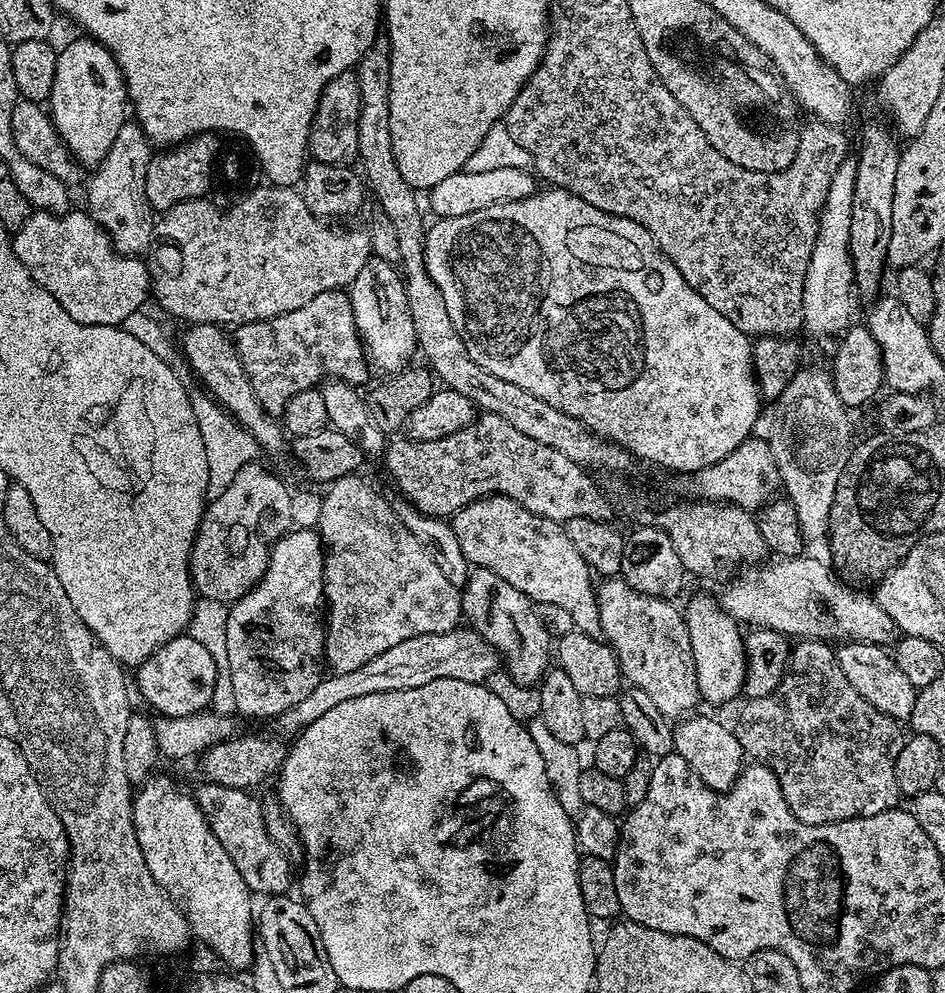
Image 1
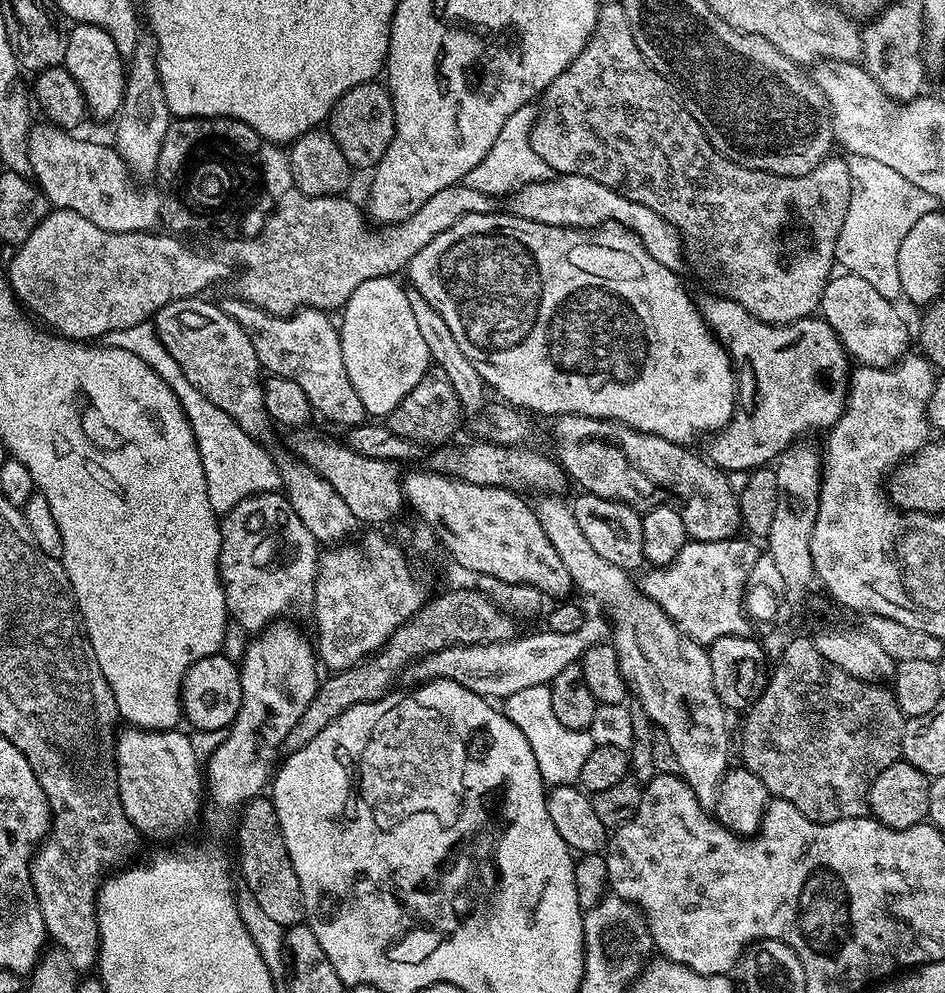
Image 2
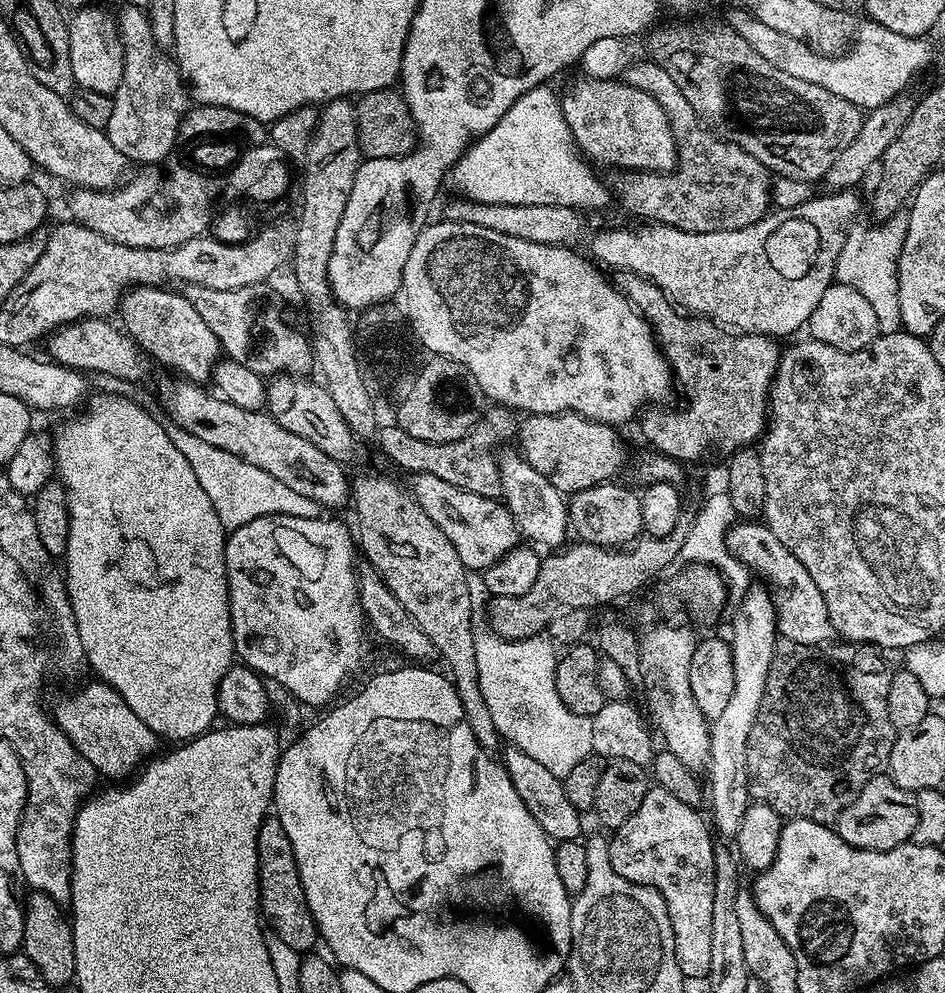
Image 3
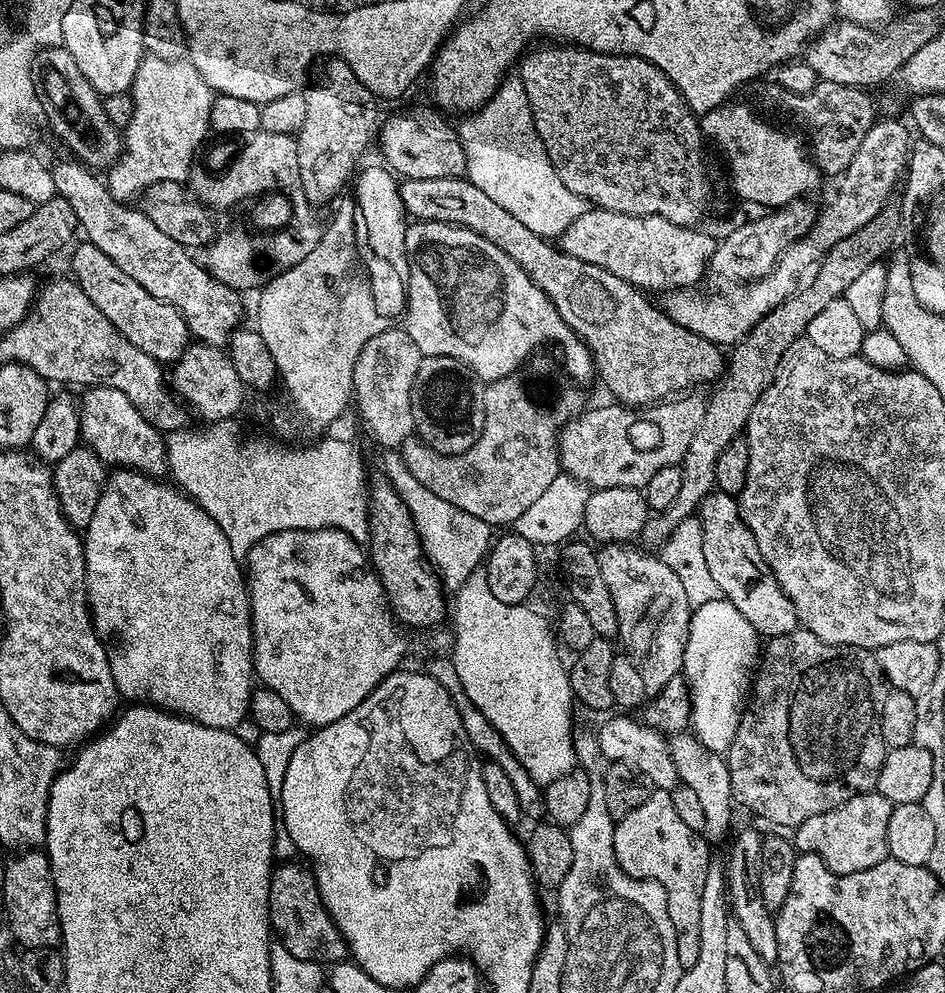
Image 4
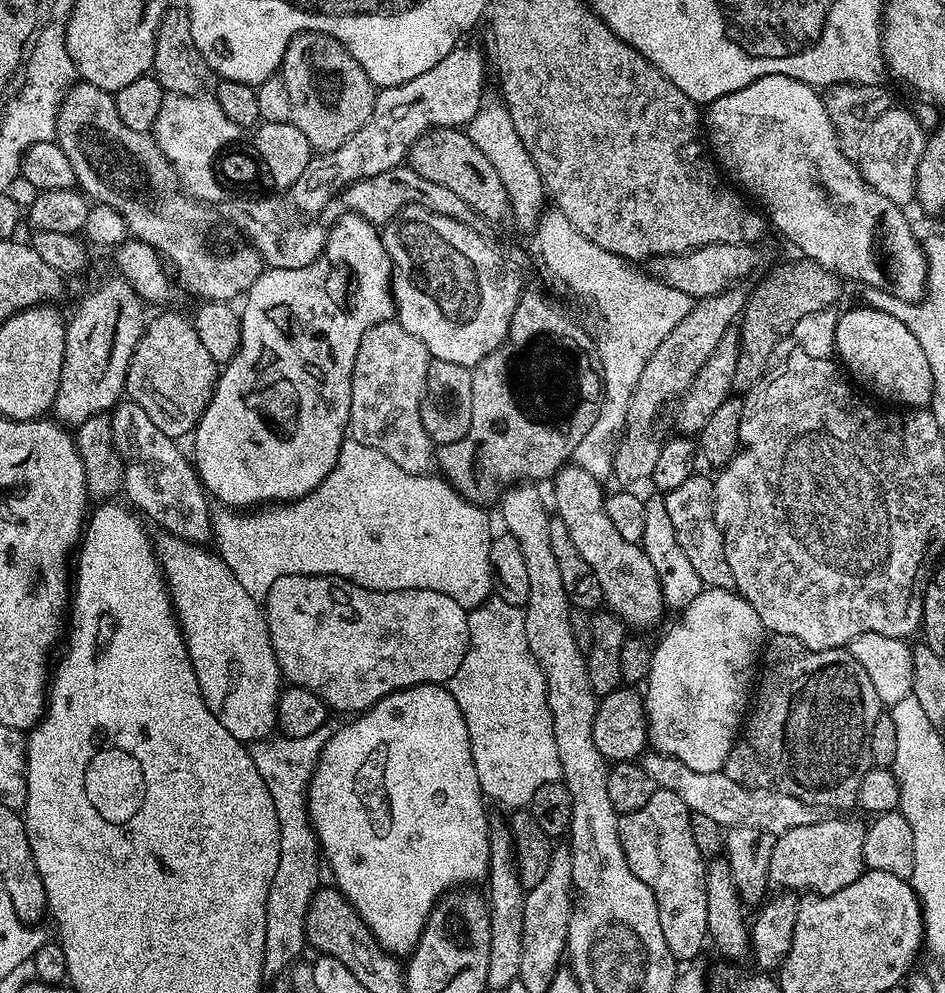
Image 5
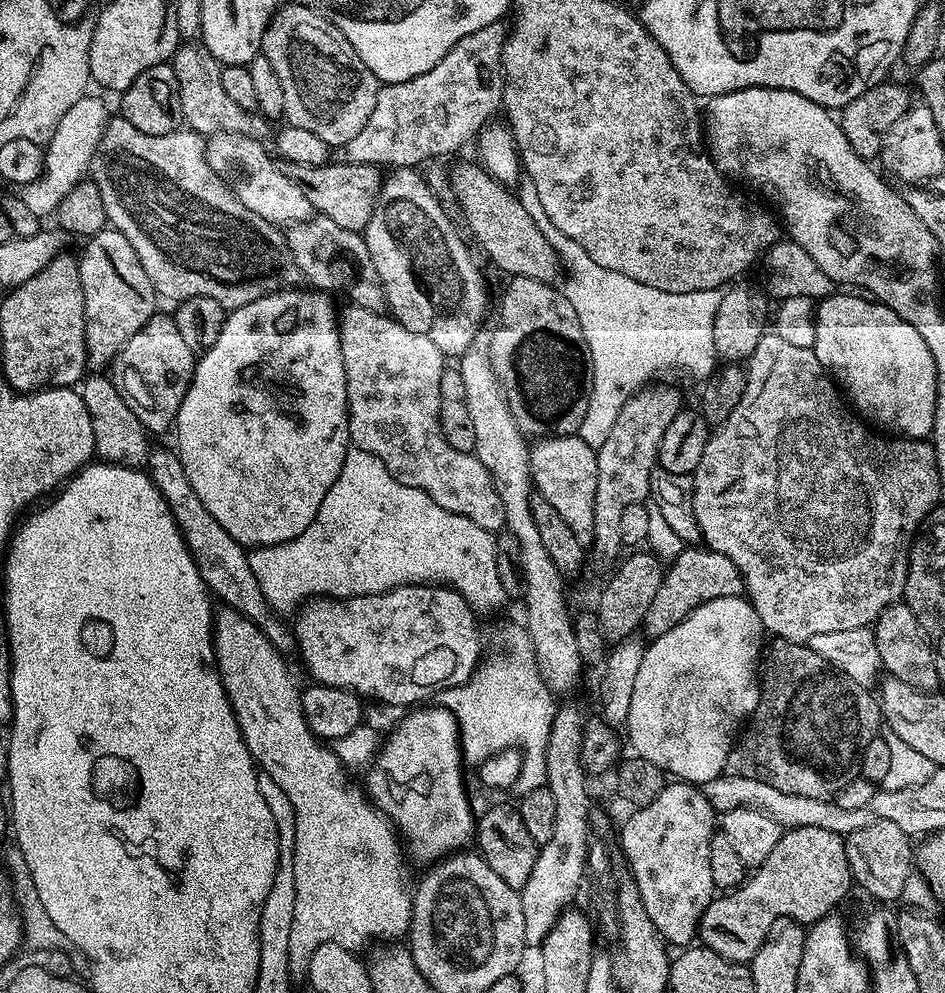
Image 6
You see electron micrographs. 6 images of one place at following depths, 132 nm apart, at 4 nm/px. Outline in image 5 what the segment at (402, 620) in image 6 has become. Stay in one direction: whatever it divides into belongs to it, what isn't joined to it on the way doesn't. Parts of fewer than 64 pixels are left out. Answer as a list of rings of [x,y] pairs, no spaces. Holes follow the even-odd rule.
[[[283,576],[278,578],[278,582],[274,582],[274,586],[270,586],[268,591],[268,599],[263,601],[262,607],[268,617],[268,633],[270,634],[270,642],[272,648],[276,652],[276,661],[280,667],[280,675],[289,685],[297,688],[305,688],[310,690],[321,700],[322,703],[328,705],[333,713],[336,712],[352,712],[348,714],[359,714],[372,708],[383,696],[389,696],[394,691],[401,688],[409,688],[415,684],[438,684],[447,685],[448,679],[455,674],[458,666],[462,666],[462,658],[468,653],[468,612],[462,606],[458,606],[458,602],[454,602],[454,598],[450,598],[446,594],[438,594],[438,590],[398,590],[397,592],[373,592],[371,588],[363,588],[349,580],[343,580],[340,576]]]

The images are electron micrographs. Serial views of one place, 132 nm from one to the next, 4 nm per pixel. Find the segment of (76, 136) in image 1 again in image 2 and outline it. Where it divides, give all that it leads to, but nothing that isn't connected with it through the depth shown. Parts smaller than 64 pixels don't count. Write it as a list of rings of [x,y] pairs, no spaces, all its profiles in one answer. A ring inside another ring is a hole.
[[[76,24],[68,33],[63,67],[67,68],[74,82],[78,82],[80,93],[86,98],[88,111],[93,117],[111,121],[119,113],[120,103],[124,100],[126,60],[118,54],[118,46],[114,46],[106,30],[89,24]]]

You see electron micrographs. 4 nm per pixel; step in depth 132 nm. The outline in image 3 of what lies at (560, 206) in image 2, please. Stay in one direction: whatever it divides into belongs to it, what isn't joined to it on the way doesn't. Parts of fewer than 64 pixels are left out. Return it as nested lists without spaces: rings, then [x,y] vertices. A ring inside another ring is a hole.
[[[832,190],[827,193],[829,196],[816,196],[813,200],[806,201],[805,204],[796,204],[793,208],[782,209],[781,212],[769,211],[763,218],[744,228],[723,228],[717,232],[687,232],[659,222],[652,222],[644,226],[648,228],[608,228],[593,238],[591,255],[601,265],[609,264],[612,268],[625,268],[626,271],[633,272],[636,276],[644,276],[640,278],[659,288],[669,301],[675,302],[685,313],[719,322],[729,329],[739,330],[744,334],[781,338],[780,336],[788,336],[791,332],[796,332],[799,328],[803,329],[807,325],[809,318],[814,314],[814,306],[818,306],[818,302],[822,302],[822,294],[826,294],[826,290],[834,283],[838,254],[853,227],[852,219],[860,212],[860,200],[854,193],[855,191],[852,190]]]

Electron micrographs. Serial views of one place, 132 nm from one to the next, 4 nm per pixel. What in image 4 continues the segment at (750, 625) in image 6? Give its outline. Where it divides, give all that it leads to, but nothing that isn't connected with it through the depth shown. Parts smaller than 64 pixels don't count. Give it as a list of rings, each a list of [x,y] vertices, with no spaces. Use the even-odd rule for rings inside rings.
[[[723,598],[706,602],[706,606],[693,611],[682,676],[690,697],[691,735],[712,752],[727,753],[740,725],[740,713],[746,700],[750,673],[753,671],[750,658],[752,652],[756,652],[756,640],[752,640],[753,631],[754,626],[746,622],[746,617]]]

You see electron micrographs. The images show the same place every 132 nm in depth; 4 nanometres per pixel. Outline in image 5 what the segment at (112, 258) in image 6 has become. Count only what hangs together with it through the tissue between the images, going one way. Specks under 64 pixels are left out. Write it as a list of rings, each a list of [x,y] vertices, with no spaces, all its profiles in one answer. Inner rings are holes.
[[[123,278],[100,284],[76,308],[64,330],[62,378],[51,411],[61,425],[79,426],[120,403],[128,383],[128,367],[146,327],[145,301]]]

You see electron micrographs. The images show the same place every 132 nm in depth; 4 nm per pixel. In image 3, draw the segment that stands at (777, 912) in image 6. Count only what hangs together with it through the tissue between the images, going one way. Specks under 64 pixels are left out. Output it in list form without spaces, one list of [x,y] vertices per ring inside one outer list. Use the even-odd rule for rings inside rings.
[[[881,774],[872,776],[866,786],[862,786],[860,793],[854,798],[850,806],[846,806],[836,816],[834,827],[836,832],[847,844],[853,844],[855,848],[862,850],[890,850],[899,844],[906,844],[912,840],[912,835],[918,822],[918,806],[913,793],[906,791],[892,781],[891,775]]]

